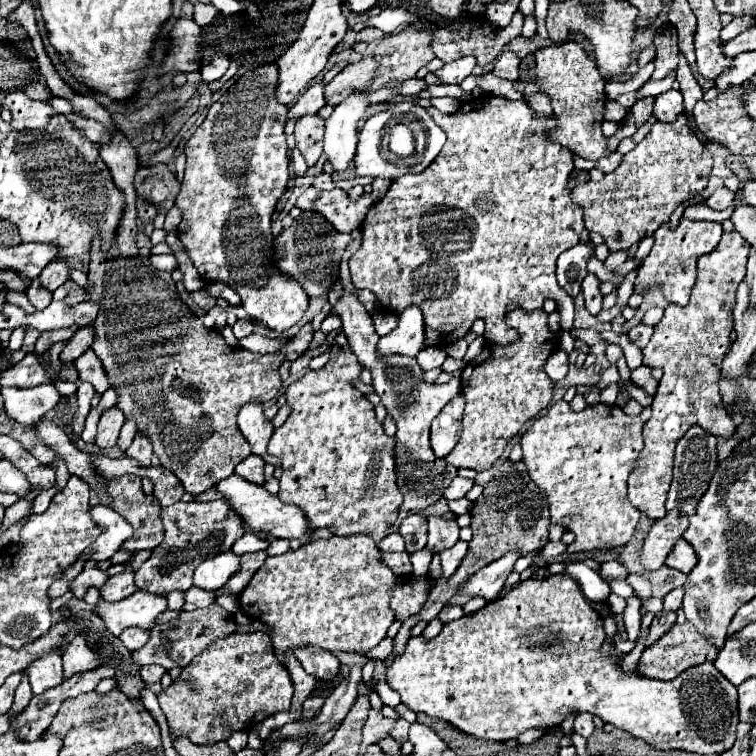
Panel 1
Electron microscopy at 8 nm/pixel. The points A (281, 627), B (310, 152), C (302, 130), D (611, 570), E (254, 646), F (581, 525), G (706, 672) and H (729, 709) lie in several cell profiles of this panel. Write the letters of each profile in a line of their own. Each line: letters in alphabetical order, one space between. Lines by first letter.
A
B C
D
E
F
G H

